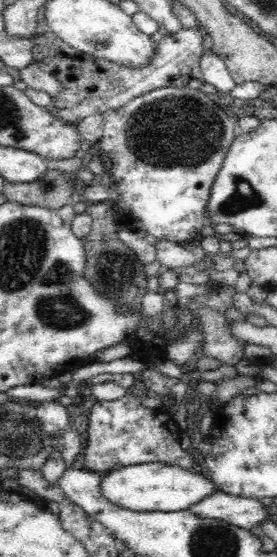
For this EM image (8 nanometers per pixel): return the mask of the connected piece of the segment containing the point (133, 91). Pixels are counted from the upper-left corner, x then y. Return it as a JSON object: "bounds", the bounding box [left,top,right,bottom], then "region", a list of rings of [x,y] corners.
{"bounds":[30,25,208,124],"region":[[[202,25],[182,27],[178,32],[162,38],[160,42],[154,42],[157,56],[148,67],[142,69],[126,69],[99,56],[80,53],[52,31],[34,34],[30,39],[34,43],[32,51],[35,64],[42,71],[54,75],[62,85],[62,92],[52,98],[50,110],[64,122],[77,124],[80,119],[123,107],[132,99],[153,90],[164,87],[193,87],[204,82],[200,62],[206,54],[202,45],[202,38],[206,34],[208,29]]]}

